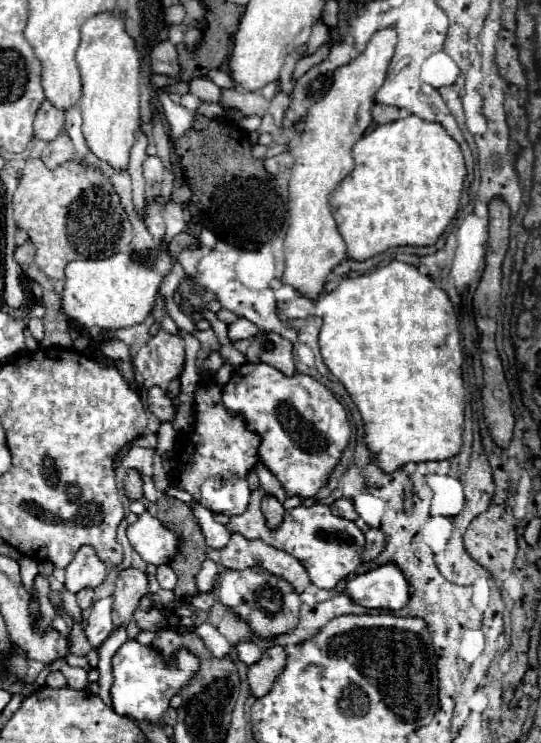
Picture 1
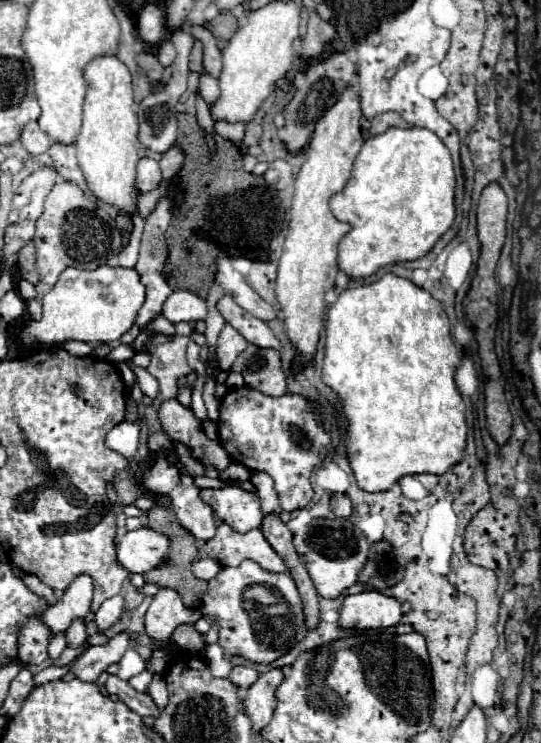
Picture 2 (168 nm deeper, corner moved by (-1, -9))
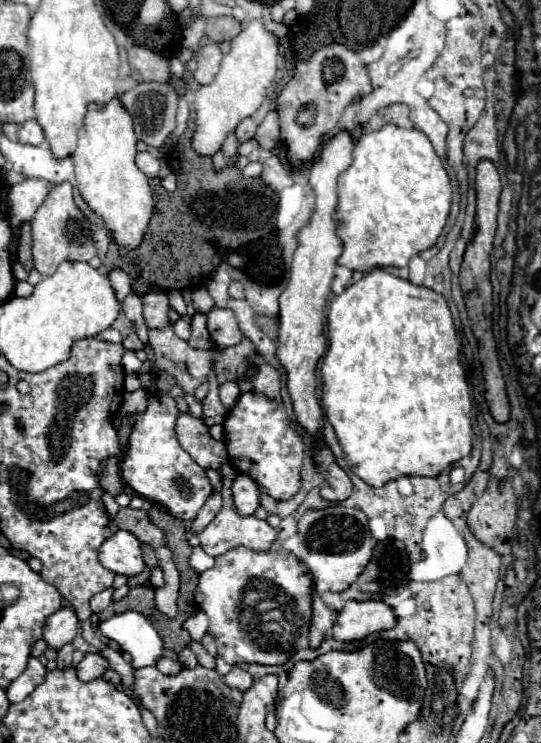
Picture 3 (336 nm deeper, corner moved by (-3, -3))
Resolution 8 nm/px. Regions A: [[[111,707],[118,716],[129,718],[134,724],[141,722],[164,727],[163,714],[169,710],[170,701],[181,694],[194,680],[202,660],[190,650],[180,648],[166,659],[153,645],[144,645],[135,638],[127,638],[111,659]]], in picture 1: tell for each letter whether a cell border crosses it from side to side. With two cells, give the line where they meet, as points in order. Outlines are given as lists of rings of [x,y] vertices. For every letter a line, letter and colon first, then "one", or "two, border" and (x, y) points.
A: one

